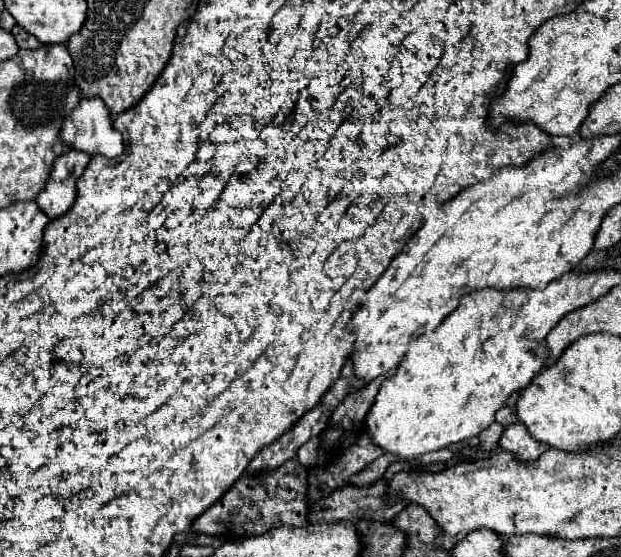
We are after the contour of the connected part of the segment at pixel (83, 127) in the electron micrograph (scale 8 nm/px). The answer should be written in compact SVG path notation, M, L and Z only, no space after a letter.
M81 98L77 110L73 110L73 114L65 120L59 138L63 142L67 142L73 150L85 152L89 156L101 154L105 158L119 158L123 154L123 150L125 150L123 138L113 130L111 114L109 114L109 110L105 108L105 104L99 98L91 98L91 100L89 98Z

